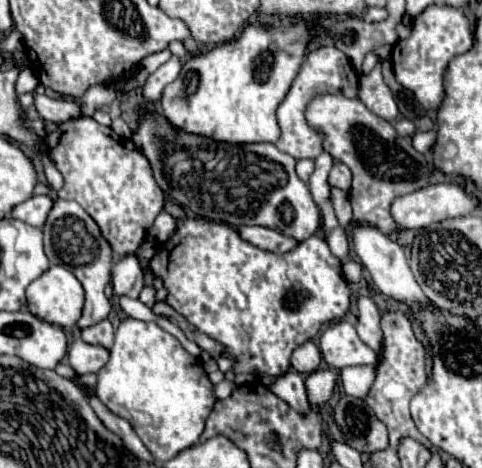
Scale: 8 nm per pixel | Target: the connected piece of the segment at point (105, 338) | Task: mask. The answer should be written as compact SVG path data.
M102 320L90 328L84 328L82 330L82 340L88 342L88 344L94 344L94 346L102 346L106 350L112 348L114 344L114 328L108 320Z

